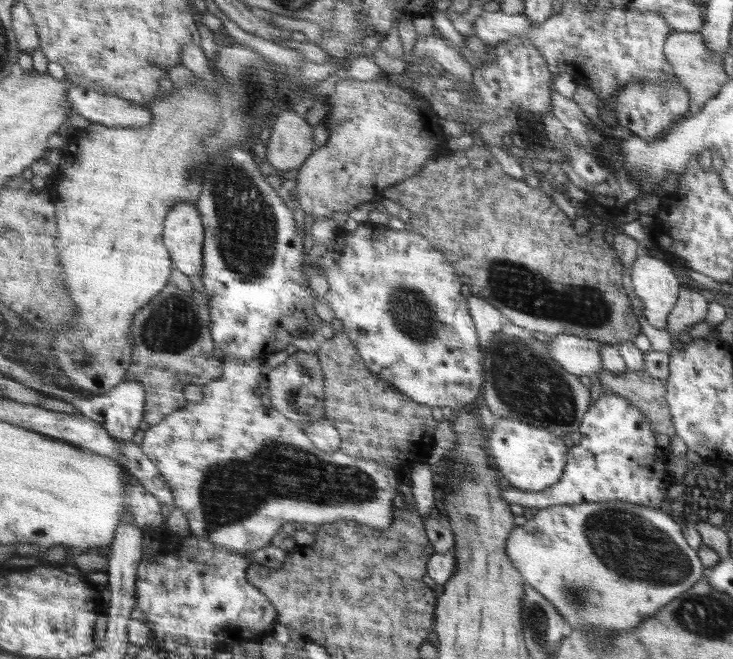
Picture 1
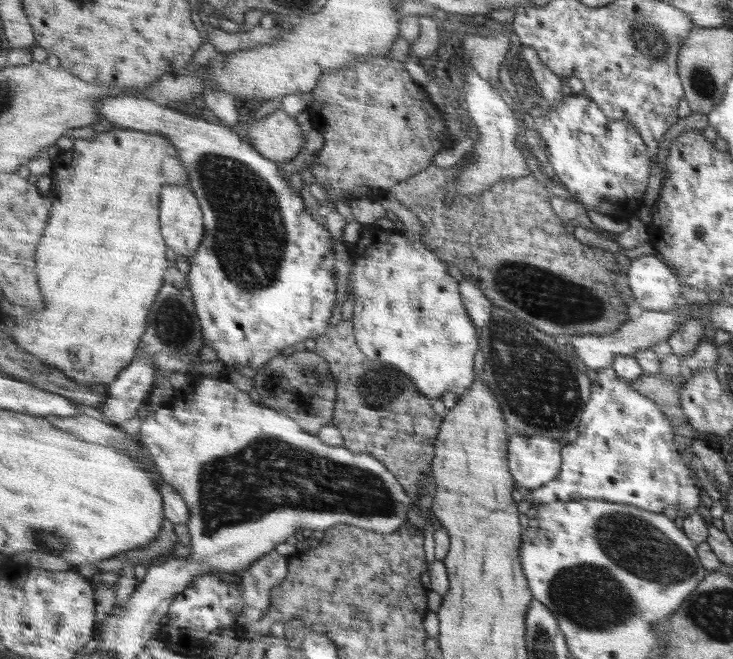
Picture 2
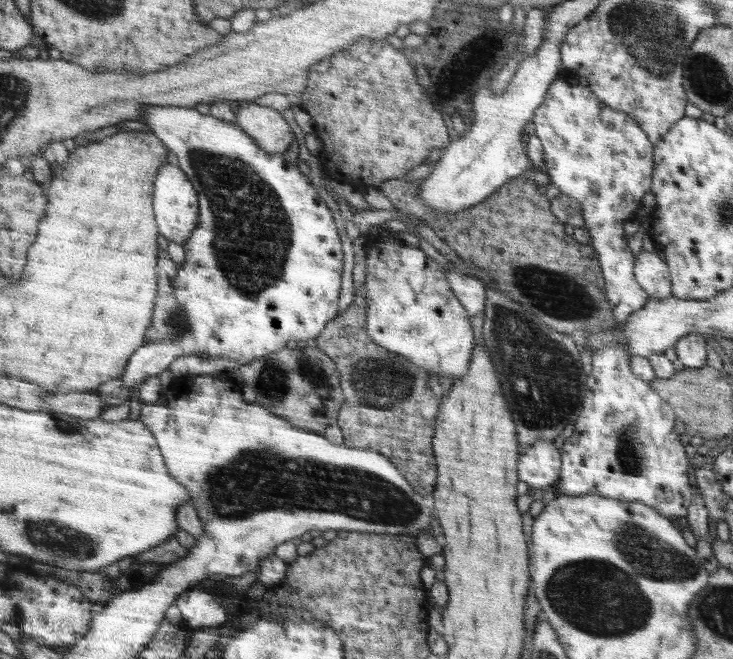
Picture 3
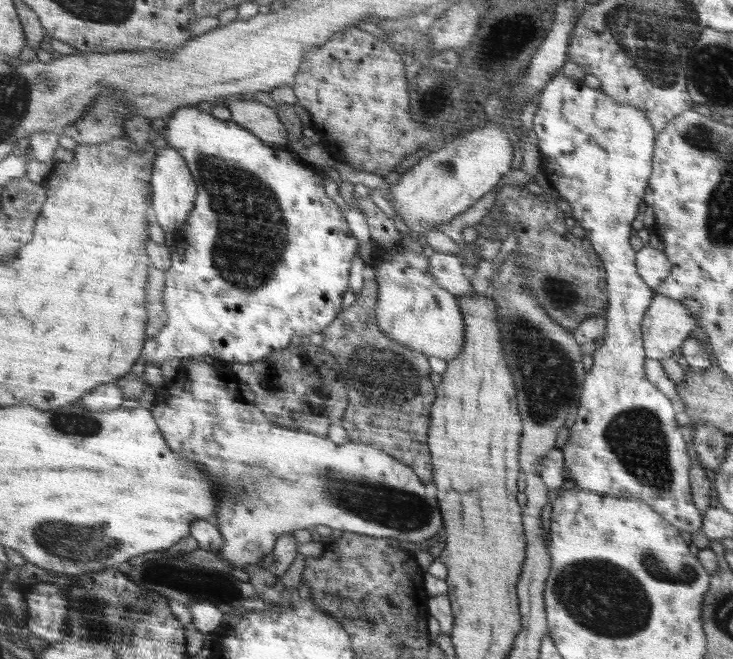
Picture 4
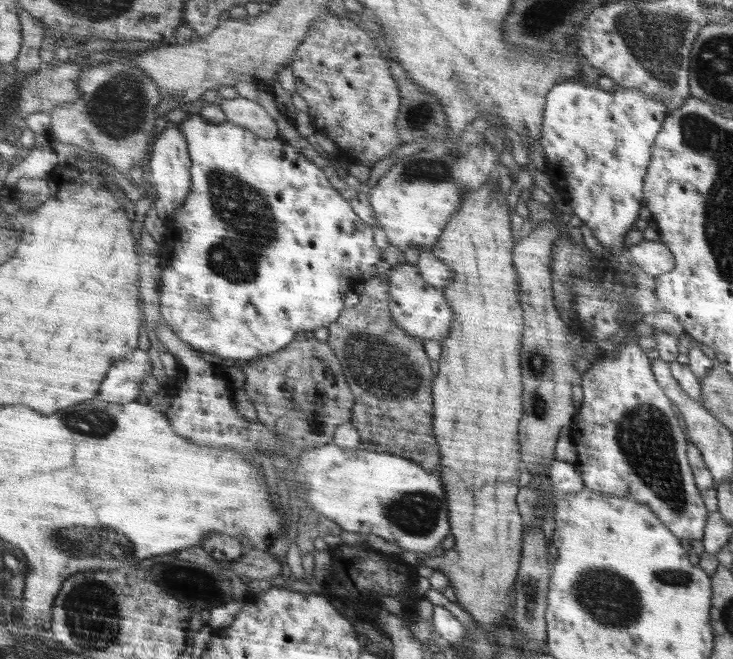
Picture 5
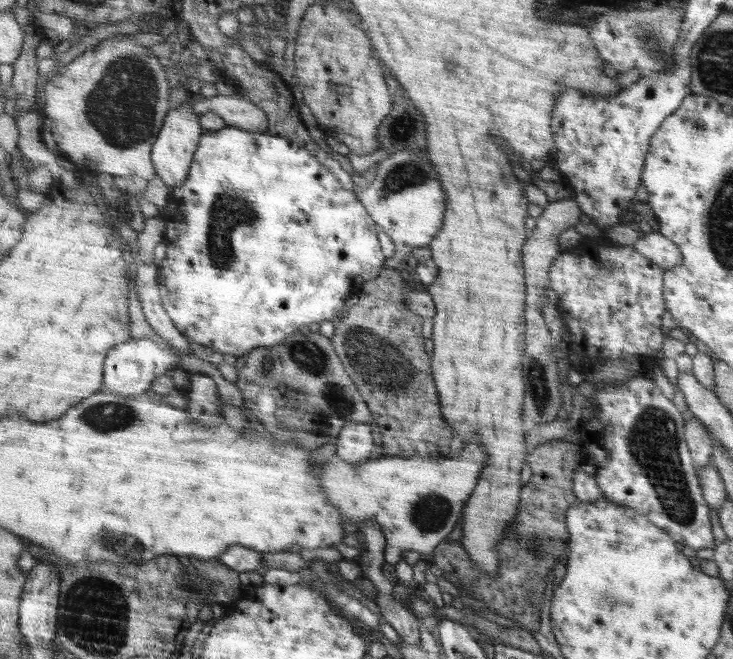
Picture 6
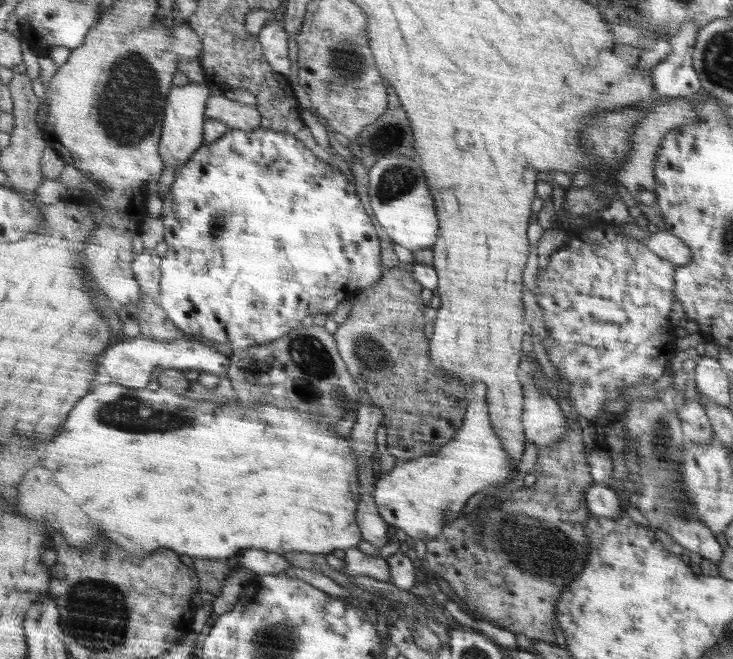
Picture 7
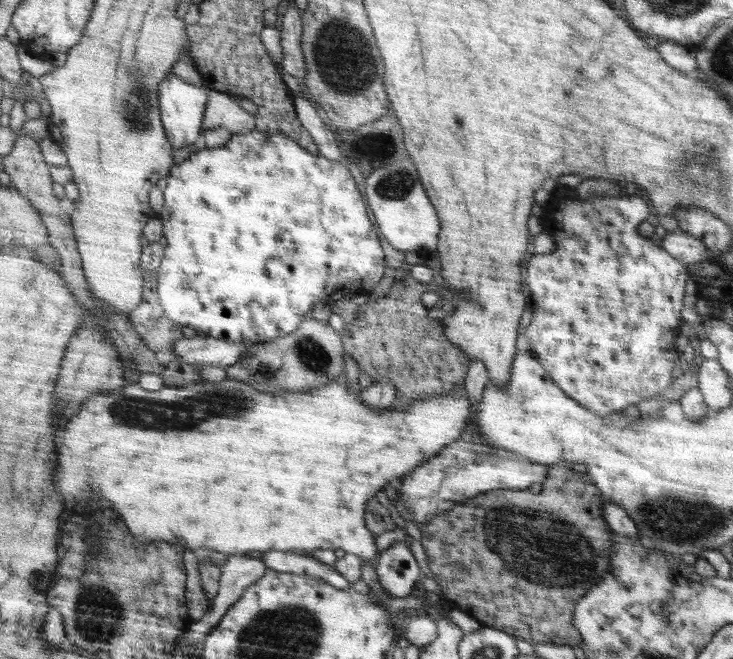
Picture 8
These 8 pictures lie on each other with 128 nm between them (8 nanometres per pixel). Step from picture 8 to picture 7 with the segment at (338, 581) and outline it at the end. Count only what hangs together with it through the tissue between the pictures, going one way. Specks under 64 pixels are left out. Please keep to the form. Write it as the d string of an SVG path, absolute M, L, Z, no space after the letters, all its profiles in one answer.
M248 549L236 554L236 564L242 569L253 570L258 575L279 574L291 568L291 560L261 549Z

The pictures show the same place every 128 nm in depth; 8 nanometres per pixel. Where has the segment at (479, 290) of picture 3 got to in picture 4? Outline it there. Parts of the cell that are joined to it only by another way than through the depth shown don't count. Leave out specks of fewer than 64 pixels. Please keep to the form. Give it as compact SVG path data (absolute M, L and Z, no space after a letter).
M436 252L427 259L430 263L430 272L435 275L440 286L451 291L457 298L473 294L473 286L466 278L466 271L458 255Z

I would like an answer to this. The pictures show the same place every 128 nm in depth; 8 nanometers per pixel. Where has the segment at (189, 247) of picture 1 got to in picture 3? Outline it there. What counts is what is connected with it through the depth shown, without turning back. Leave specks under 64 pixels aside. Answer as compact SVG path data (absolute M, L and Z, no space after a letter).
M171 154L169 161L160 171L158 181L156 181L154 199L156 200L155 211L161 234L172 240L172 242L176 242L176 244L185 244L199 222L199 199L194 184L184 174L175 154Z

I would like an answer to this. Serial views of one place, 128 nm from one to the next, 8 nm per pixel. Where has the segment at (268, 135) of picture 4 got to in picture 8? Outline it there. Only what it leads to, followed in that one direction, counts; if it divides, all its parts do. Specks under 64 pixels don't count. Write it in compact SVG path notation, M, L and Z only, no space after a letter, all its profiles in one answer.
M209 91L207 113L204 118L205 130L227 128L233 133L250 133L258 128L256 116L243 110L228 94Z

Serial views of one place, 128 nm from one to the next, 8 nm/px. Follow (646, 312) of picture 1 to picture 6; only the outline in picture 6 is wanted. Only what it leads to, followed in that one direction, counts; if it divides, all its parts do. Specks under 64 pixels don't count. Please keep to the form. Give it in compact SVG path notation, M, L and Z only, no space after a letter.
M659 232L643 234L632 247L635 247L640 254L646 255L658 266L664 267L665 270L675 267L683 261L683 253L679 246Z

